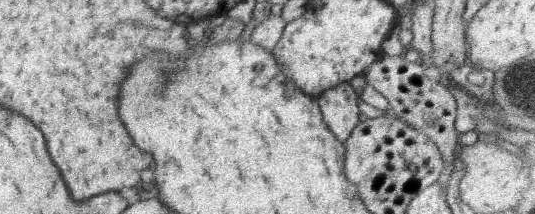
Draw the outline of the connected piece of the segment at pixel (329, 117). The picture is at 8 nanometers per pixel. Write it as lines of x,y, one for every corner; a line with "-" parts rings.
344,83
323,91
317,100
328,129
344,143
360,121
357,90

